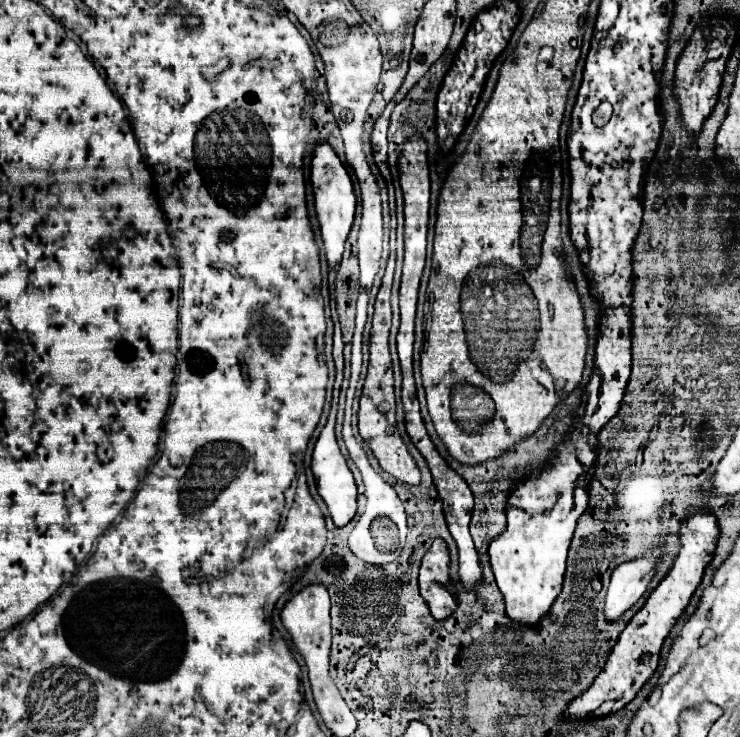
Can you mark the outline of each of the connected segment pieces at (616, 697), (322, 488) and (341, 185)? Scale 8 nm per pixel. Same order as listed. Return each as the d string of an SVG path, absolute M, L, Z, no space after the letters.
M698 512L698 514L692 514L686 520L682 520L680 554L676 556L672 570L668 572L668 576L664 576L664 580L658 584L658 588L650 594L646 606L628 622L628 626L620 634L620 640L614 646L614 650L606 662L606 668L600 672L600 676L594 680L594 684L588 688L588 692L584 692L576 700L572 700L572 704L568 704L566 716L570 720L580 720L580 718L590 716L594 712L594 708L600 708L606 700L614 700L612 712L618 712L638 694L638 690L644 686L644 682L654 674L654 670L658 666L660 648L662 648L664 638L668 636L670 628L676 624L676 620L688 606L692 592L700 584L704 568L714 556L716 540L718 540L718 524L710 512Z
M326 424L316 446L314 446L314 454L312 454L312 472L316 476L316 486L318 486L318 494L324 498L332 520L336 526L346 526L354 514L356 514L356 498L358 498L358 490L356 490L356 482L354 476L346 464L346 458L342 456L338 442L336 442L336 434L334 434L334 424Z
M318 142L312 152L312 188L314 188L314 200L316 200L316 214L320 222L320 232L324 240L324 250L328 258L330 270L338 270L340 258L344 252L344 242L348 238L348 232L352 228L354 220L354 208L356 208L356 196L352 188L352 180L332 150L328 142Z

